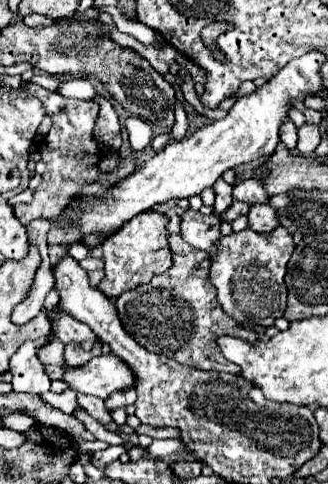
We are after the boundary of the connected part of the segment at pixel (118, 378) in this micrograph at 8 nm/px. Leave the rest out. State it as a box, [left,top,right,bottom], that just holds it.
[64,353,136,399]

